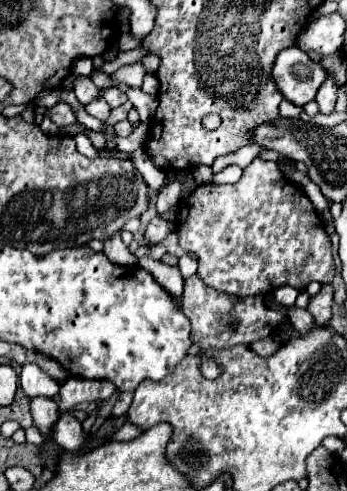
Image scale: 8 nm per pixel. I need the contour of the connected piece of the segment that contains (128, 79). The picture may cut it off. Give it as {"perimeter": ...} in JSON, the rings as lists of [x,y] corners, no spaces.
{"perimeter":[[[141,61],[131,63],[131,65],[123,65],[119,71],[115,71],[111,77],[117,81],[125,81],[131,87],[141,87],[143,85],[143,77],[145,77],[147,69]]]}

